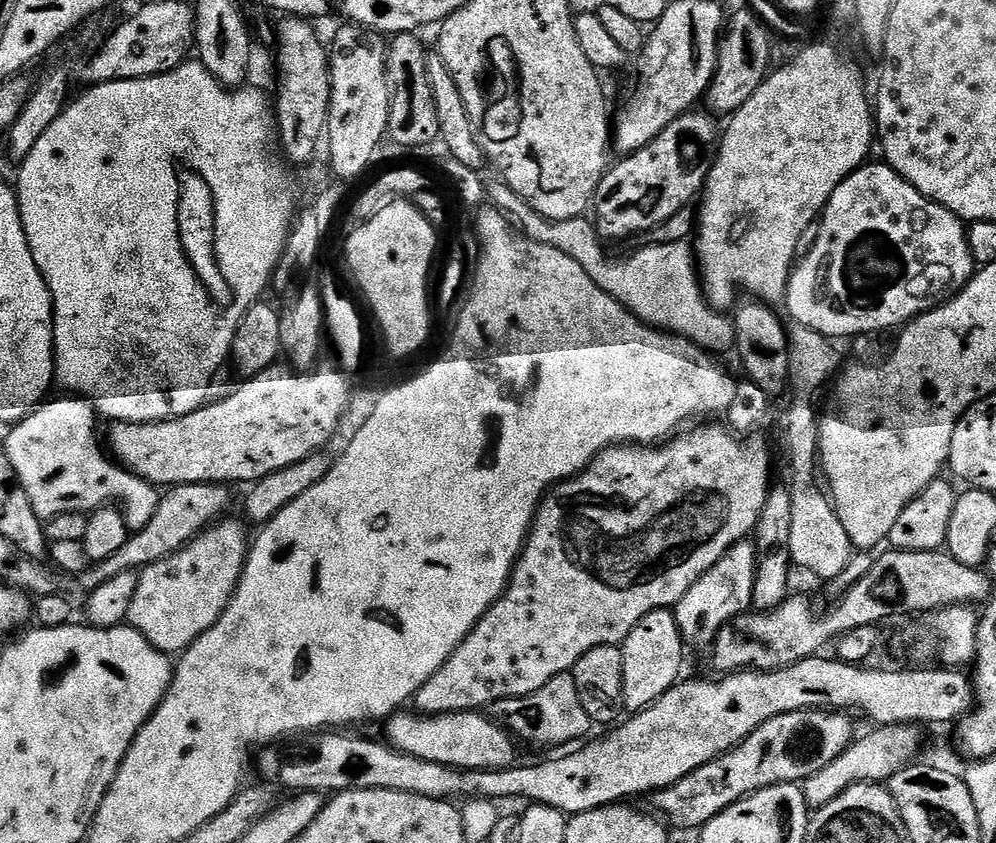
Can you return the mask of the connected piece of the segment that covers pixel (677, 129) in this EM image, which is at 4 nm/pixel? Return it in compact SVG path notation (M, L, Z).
M693 110L678 117L673 124L666 126L662 134L655 138L642 150L633 152L620 158L605 171L603 178L594 197L594 223L599 235L605 241L624 240L627 236L636 236L639 232L648 234L653 228L664 224L673 218L678 210L693 203L703 193L704 183L708 181L708 175L712 164L716 161L716 150L722 139L721 129L716 129L716 124L711 120L711 115L703 116L700 110Z

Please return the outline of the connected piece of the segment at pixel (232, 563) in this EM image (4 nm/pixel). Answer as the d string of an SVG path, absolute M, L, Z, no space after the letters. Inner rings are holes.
M221 519L173 556L149 564L139 573L138 590L134 602L130 602L127 623L138 629L159 652L184 653L199 636L210 630L210 626L214 626L214 622L218 622L232 601L250 547L250 536L244 533L245 525L232 519Z

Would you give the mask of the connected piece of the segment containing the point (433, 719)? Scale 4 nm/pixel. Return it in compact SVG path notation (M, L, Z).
M416 710L408 711L398 711L386 721L387 743L397 752L405 752L426 762L438 762L442 766L466 770L510 768L517 763L517 741L512 733L479 711L451 712L441 716L425 716Z

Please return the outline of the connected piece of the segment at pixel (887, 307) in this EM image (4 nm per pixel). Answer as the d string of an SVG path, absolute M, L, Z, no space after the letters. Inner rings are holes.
M887 162L872 163L865 163L863 168L850 174L830 194L818 220L821 226L818 240L793 267L792 277L788 279L786 305L795 323L829 338L899 329L923 312L948 303L971 282L978 268L970 254L965 221L923 196Z

